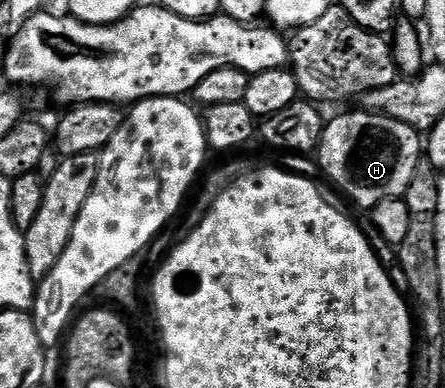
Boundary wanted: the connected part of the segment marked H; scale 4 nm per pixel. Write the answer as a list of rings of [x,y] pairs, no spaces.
[[[359,110],[360,112],[344,112],[327,121],[320,139],[318,157],[320,168],[353,200],[361,204],[364,210],[370,210],[378,202],[386,198],[402,198],[414,178],[416,168],[422,162],[422,136],[417,129],[406,126],[406,122],[398,122],[380,112]]]

